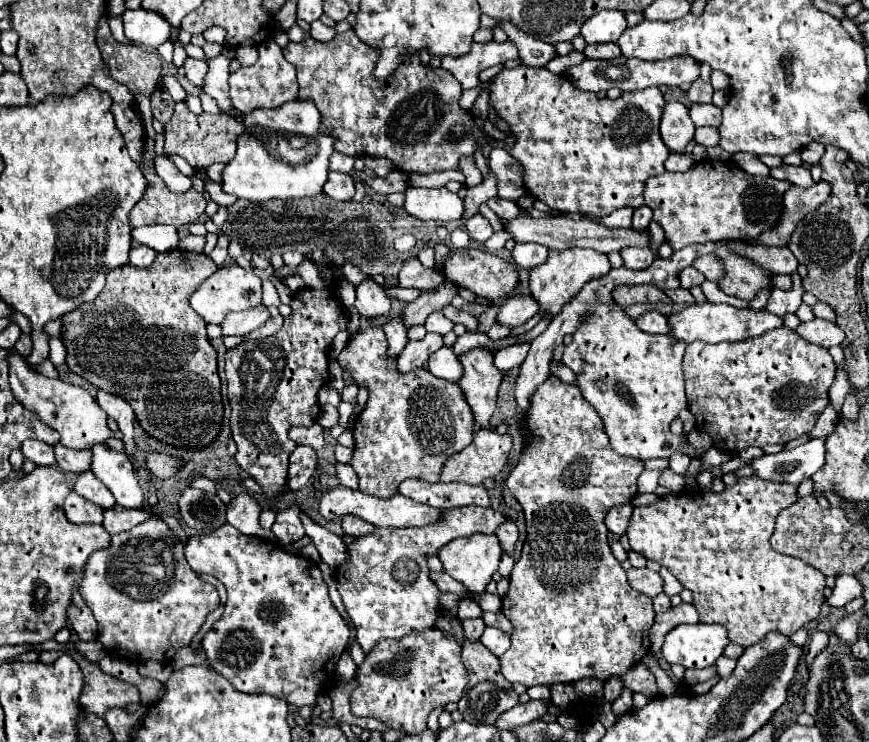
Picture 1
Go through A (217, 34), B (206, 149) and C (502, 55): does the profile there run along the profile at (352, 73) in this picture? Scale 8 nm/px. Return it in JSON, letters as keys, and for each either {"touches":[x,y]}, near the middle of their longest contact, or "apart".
{"A":"apart","B":"apart","C":{"touches":[453,77]}}

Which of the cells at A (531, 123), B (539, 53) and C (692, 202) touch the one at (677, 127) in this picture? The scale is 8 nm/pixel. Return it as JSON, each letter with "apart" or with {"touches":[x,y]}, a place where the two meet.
{"A":{"touches":[659,129]},"B":"apart","C":"apart"}

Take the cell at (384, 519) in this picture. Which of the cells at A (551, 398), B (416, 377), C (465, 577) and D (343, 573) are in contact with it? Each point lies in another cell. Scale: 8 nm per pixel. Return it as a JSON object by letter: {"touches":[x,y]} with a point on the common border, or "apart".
{"A":"apart","B":{"touches":[375,496]},"C":"apart","D":{"touches":[412,526]}}

